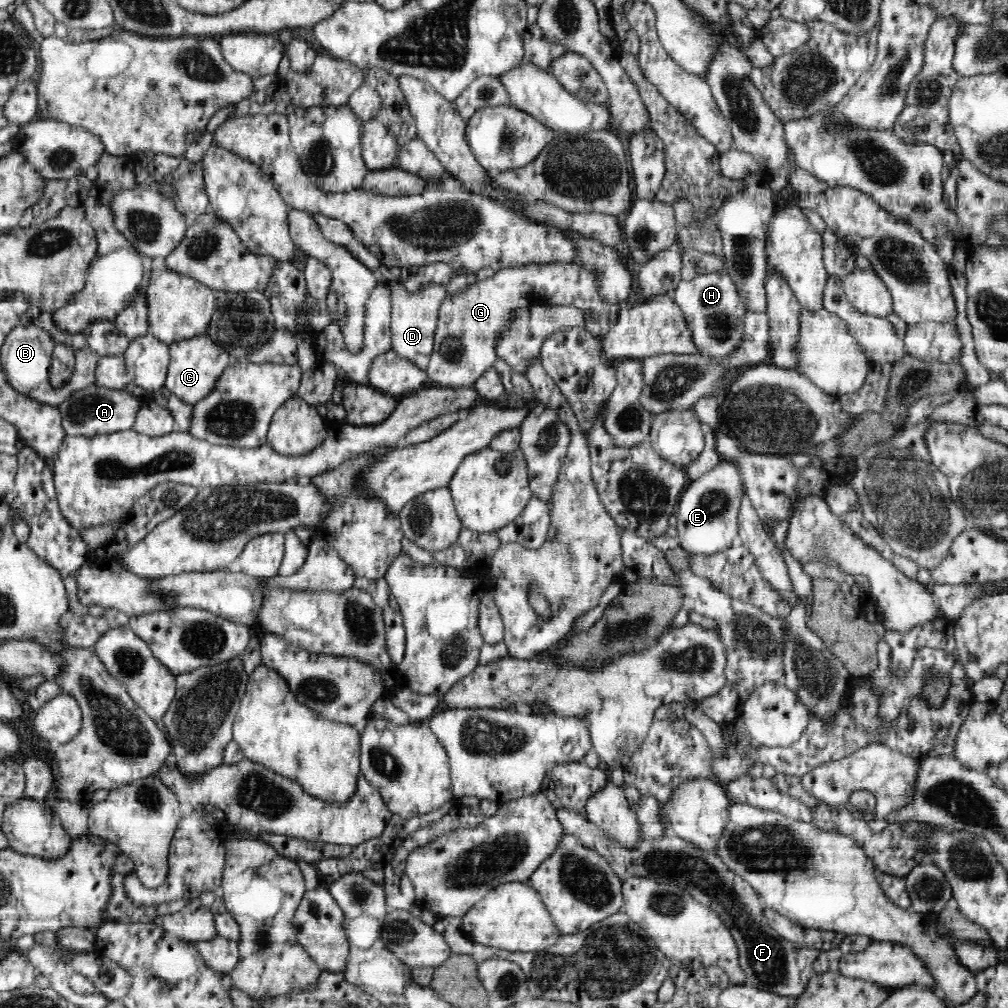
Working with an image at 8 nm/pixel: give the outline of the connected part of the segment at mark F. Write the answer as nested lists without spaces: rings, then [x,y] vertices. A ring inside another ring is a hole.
[[[558,808],[556,814],[564,832],[574,835],[581,840],[584,847],[590,847],[607,858],[622,883],[637,877],[676,885],[687,890],[697,902],[712,909],[736,941],[740,969],[746,976],[744,985],[780,994],[782,997],[797,998],[804,992],[814,973],[812,966],[821,950],[816,947],[797,947],[768,926],[768,919],[757,892],[748,882],[731,872],[715,852],[701,850],[694,843],[671,835],[652,841],[644,839],[639,843],[638,849],[630,851],[581,814],[567,808]]]

